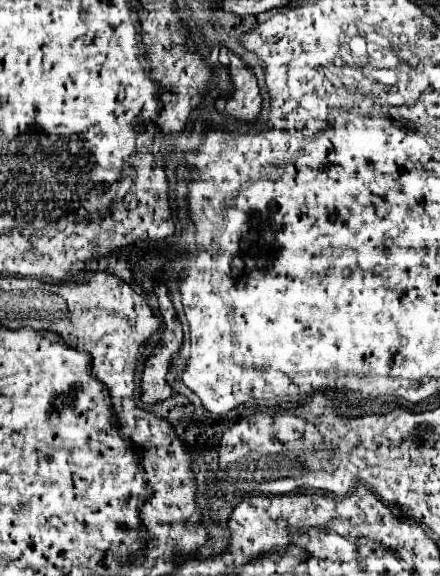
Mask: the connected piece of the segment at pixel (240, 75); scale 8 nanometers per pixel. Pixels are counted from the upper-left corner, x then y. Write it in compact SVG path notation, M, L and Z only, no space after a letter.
M222 48L220 58L222 58L222 52L226 52L226 56L230 60L228 68L230 68L230 76L234 80L234 88L236 88L232 98L226 102L226 112L240 120L250 122L260 114L260 106L262 106L256 76L244 66L244 62L236 54Z

